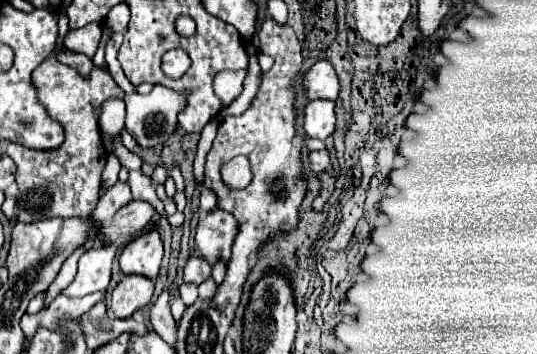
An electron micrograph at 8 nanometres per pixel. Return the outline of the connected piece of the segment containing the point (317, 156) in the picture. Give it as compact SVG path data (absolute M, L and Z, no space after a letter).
M312 151L312 153L308 155L308 159L310 159L310 169L312 169L314 173L322 173L322 171L326 171L326 169L330 167L328 151Z

